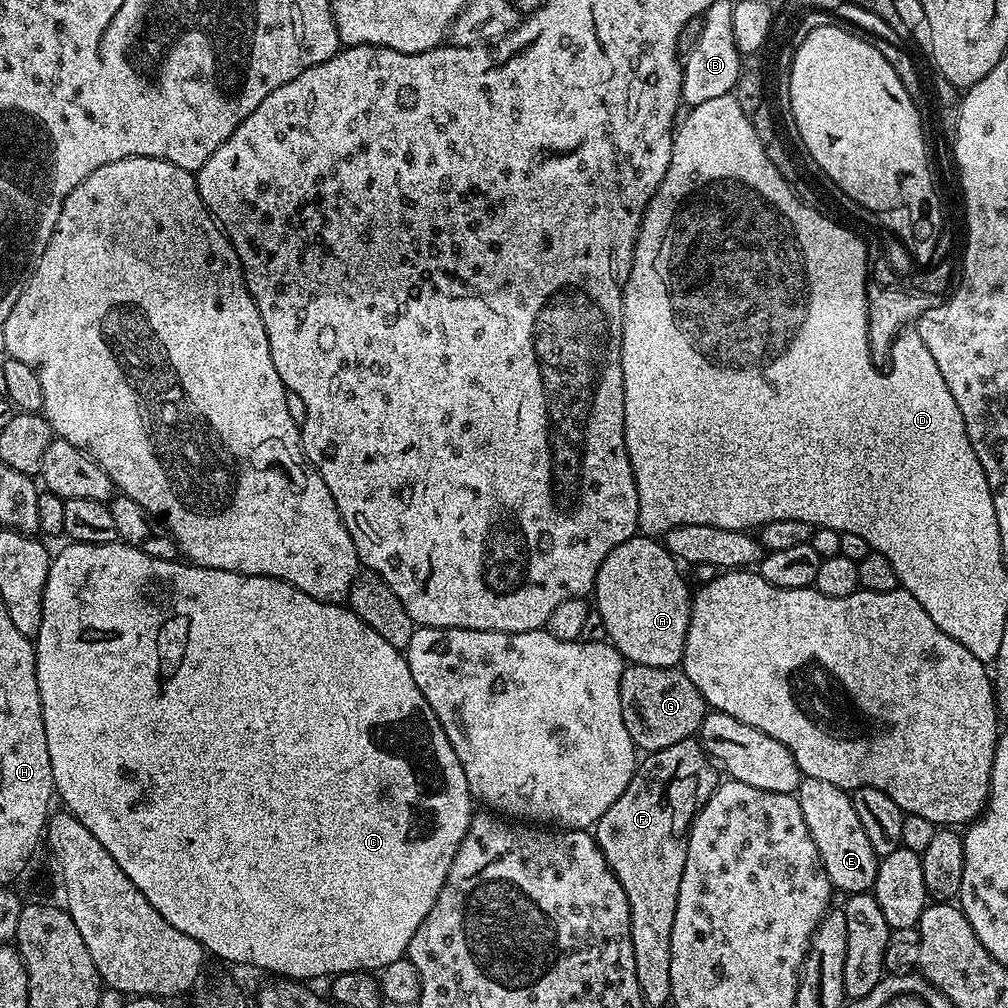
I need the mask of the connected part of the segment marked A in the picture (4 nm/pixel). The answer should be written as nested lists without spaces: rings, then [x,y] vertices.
[[[643,534],[631,536],[626,542],[622,542],[622,546],[614,546],[614,550],[606,554],[606,562],[602,562],[596,575],[594,610],[602,614],[602,622],[606,622],[608,640],[625,661],[659,668],[675,668],[683,661],[692,596],[679,567],[681,568],[681,565],[676,557],[668,553],[659,539]]]

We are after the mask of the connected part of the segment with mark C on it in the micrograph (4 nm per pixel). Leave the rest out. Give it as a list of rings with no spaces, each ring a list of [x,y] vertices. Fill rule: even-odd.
[[[68,542],[68,543],[65,543],[65,545],[66,545],[66,546],[65,546],[65,548],[64,548],[64,549],[62,549],[62,550],[61,550],[61,552],[60,552],[60,553],[58,553],[58,554],[57,554],[57,556],[56,556],[56,553],[55,553],[55,555],[53,555],[53,556],[52,556],[52,557],[51,557],[51,560],[50,560],[50,563],[49,563],[49,566],[48,566],[48,577],[47,577],[47,578],[46,578],[46,590],[45,590],[45,591],[44,591],[44,601],[43,601],[43,602],[42,602],[42,626],[41,626],[41,627],[40,627],[40,634],[39,634],[39,636],[37,636],[37,637],[35,637],[35,640],[34,640],[34,647],[35,647],[35,649],[36,649],[36,673],[37,673],[37,674],[38,674],[38,694],[39,694],[39,695],[40,695],[40,697],[41,697],[41,698],[42,698],[42,718],[43,718],[43,719],[44,719],[44,725],[45,725],[45,726],[46,726],[46,746],[50,746],[50,766],[51,766],[51,767],[52,767],[52,769],[53,769],[53,770],[54,770],[54,782],[55,782],[55,783],[56,783],[56,796],[57,796],[57,797],[58,797],[58,800],[59,800],[59,803],[60,803],[60,800],[61,800],[61,802],[62,802],[62,803],[64,803],[64,804],[61,804],[61,805],[63,805],[63,807],[64,807],[64,808],[65,808],[65,809],[67,809],[67,811],[69,811],[69,812],[71,812],[71,814],[72,814],[72,816],[73,816],[73,817],[74,817],[74,818],[78,818],[78,822],[82,822],[82,826],[86,826],[86,830],[90,830],[90,834],[94,834],[94,838],[98,838],[98,842],[102,842],[102,846],[106,846],[106,850],[110,850],[110,858],[114,858],[114,862],[118,862],[118,866],[119,866],[119,867],[120,867],[120,869],[121,869],[121,870],[122,870],[122,874],[126,874],[126,878],[130,878],[130,882],[134,882],[134,886],[138,886],[138,890],[142,890],[142,894],[143,894],[143,895],[144,895],[144,897],[145,897],[145,898],[146,898],[146,902],[150,902],[150,906],[154,906],[154,910],[158,910],[158,914],[162,914],[162,918],[166,918],[166,922],[170,922],[170,926],[174,926],[174,930],[182,930],[182,934],[190,934],[190,938],[194,938],[194,939],[195,939],[195,940],[197,940],[197,942],[199,942],[199,943],[200,943],[200,944],[201,944],[201,945],[202,945],[202,946],[203,946],[203,947],[204,947],[204,951],[205,951],[205,953],[208,953],[208,954],[211,954],[211,955],[212,955],[212,952],[213,952],[213,954],[214,954],[214,955],[216,955],[216,956],[217,956],[217,958],[218,958],[218,959],[220,959],[220,960],[229,960],[229,962],[230,962],[230,963],[232,963],[232,964],[253,964],[253,966],[254,966],[254,967],[256,967],[256,968],[265,968],[265,970],[266,970],[266,971],[268,971],[268,972],[272,972],[272,973],[268,973],[268,974],[275,974],[275,975],[276,975],[276,976],[277,976],[277,977],[280,977],[280,978],[287,978],[287,979],[289,979],[289,980],[298,980],[298,981],[301,981],[301,982],[313,982],[313,981],[312,981],[312,980],[316,980],[316,979],[318,979],[318,978],[319,978],[319,976],[329,976],[329,978],[335,978],[335,977],[336,977],[336,976],[338,976],[338,975],[342,975],[342,973],[344,973],[344,972],[350,972],[350,971],[358,971],[358,970],[362,970],[362,971],[364,971],[364,972],[372,972],[372,971],[373,971],[373,970],[379,970],[379,969],[381,969],[381,968],[384,968],[384,967],[385,967],[385,966],[386,966],[386,965],[388,965],[388,964],[389,964],[389,963],[390,963],[390,962],[394,962],[394,961],[395,961],[395,960],[402,960],[402,959],[405,959],[405,956],[406,956],[406,953],[407,953],[407,951],[408,951],[408,947],[409,947],[409,946],[410,946],[410,938],[414,938],[414,930],[418,930],[418,926],[422,926],[422,922],[423,922],[423,921],[424,921],[424,919],[425,919],[425,918],[426,918],[426,914],[430,914],[430,910],[431,910],[431,909],[432,909],[432,907],[433,907],[433,906],[435,906],[435,904],[436,904],[436,899],[437,899],[437,898],[438,898],[438,894],[439,894],[439,893],[440,893],[440,891],[441,891],[441,890],[442,890],[442,886],[443,886],[443,885],[444,885],[444,883],[445,883],[445,882],[446,882],[446,874],[447,874],[447,873],[448,873],[448,867],[449,867],[449,866],[451,866],[451,865],[452,865],[452,863],[453,863],[453,862],[454,862],[454,854],[455,854],[455,853],[456,853],[456,851],[457,851],[457,850],[458,850],[458,846],[459,846],[459,845],[460,845],[460,843],[461,843],[461,842],[462,842],[462,838],[463,838],[463,837],[464,837],[464,835],[465,835],[465,834],[466,834],[466,830],[467,830],[467,829],[468,829],[468,827],[469,827],[469,826],[470,826],[470,822],[471,822],[471,821],[472,821],[472,817],[473,817],[473,815],[474,815],[474,807],[473,807],[473,808],[472,808],[472,804],[473,804],[473,805],[474,805],[474,797],[473,797],[473,795],[472,795],[472,791],[470,791],[470,790],[469,790],[469,789],[468,789],[468,783],[467,783],[467,782],[466,782],[466,773],[464,773],[464,772],[463,772],[463,771],[462,771],[462,762],[458,762],[458,754],[454,754],[454,746],[450,746],[450,738],[446,738],[446,730],[442,730],[442,726],[441,726],[441,725],[440,725],[440,723],[439,723],[439,722],[438,722],[438,718],[437,718],[437,717],[436,717],[436,715],[435,715],[435,714],[434,714],[434,710],[430,710],[430,702],[426,702],[426,698],[422,698],[422,690],[418,690],[418,682],[414,682],[414,674],[410,674],[410,666],[409,666],[409,665],[408,665],[408,657],[407,657],[407,655],[405,655],[405,653],[404,653],[404,652],[403,652],[403,651],[401,651],[401,649],[399,649],[399,648],[395,648],[395,647],[394,647],[394,646],[390,646],[390,642],[386,642],[386,638],[382,638],[382,634],[378,634],[378,633],[377,633],[377,632],[375,632],[375,631],[374,631],[374,630],[370,630],[370,626],[366,626],[366,622],[362,622],[362,621],[361,621],[361,620],[359,620],[359,619],[358,619],[358,618],[357,618],[357,616],[355,616],[355,614],[353,614],[353,612],[352,612],[352,611],[350,611],[350,610],[349,610],[349,609],[348,609],[348,608],[347,608],[347,607],[344,607],[344,606],[341,606],[341,605],[339,605],[339,604],[327,604],[327,603],[326,603],[326,602],[322,602],[322,601],[321,601],[321,600],[315,600],[315,599],[314,599],[314,598],[310,598],[310,594],[306,594],[306,593],[305,593],[305,592],[304,592],[304,591],[303,591],[303,590],[301,590],[301,589],[300,589],[300,588],[295,588],[295,587],[294,587],[294,586],[293,586],[293,585],[292,585],[292,584],[291,584],[291,583],[290,583],[290,582],[286,582],[286,581],[285,581],[285,580],[272,580],[272,579],[270,579],[270,577],[269,577],[269,576],[247,576],[247,575],[246,575],[246,574],[238,574],[238,573],[237,573],[237,572],[227,572],[227,571],[226,571],[226,570],[214,570],[214,569],[213,569],[213,568],[200,568],[200,567],[199,567],[199,566],[197,566],[197,564],[189,564],[189,563],[187,563],[187,562],[181,562],[181,561],[180,561],[180,560],[179,560],[179,559],[175,559],[175,560],[163,560],[163,559],[162,559],[162,558],[150,558],[150,554],[142,554],[142,550],[138,550],[138,549],[137,549],[137,548],[135,548],[135,547],[134,547],[134,546],[130,546],[130,545],[129,545],[129,544],[125,544],[125,543],[123,543],[123,542],[117,542],[117,543],[115,543],[115,544],[73,544],[73,543],[71,543],[71,542]]]

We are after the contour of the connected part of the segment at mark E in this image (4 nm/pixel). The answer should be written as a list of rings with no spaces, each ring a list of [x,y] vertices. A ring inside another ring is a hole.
[[[809,776],[801,779],[794,795],[798,806],[802,806],[806,830],[810,830],[814,846],[818,846],[822,866],[830,878],[833,889],[837,893],[844,892],[843,894],[869,891],[876,881],[878,857],[874,846],[870,846],[870,838],[866,838],[866,830],[862,830],[862,821],[854,811],[851,795],[845,789],[833,786],[822,778]]]

